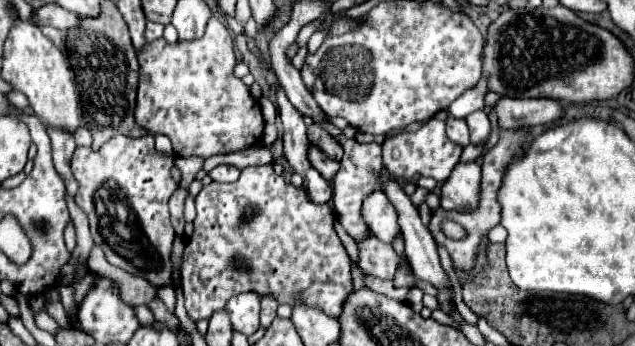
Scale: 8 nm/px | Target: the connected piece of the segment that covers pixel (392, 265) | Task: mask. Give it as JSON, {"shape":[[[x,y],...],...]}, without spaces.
{"shape":[[[370,237],[370,241],[362,245],[360,267],[370,277],[394,281],[402,263],[408,263],[408,259],[400,257],[392,245],[378,241],[378,237]]]}

